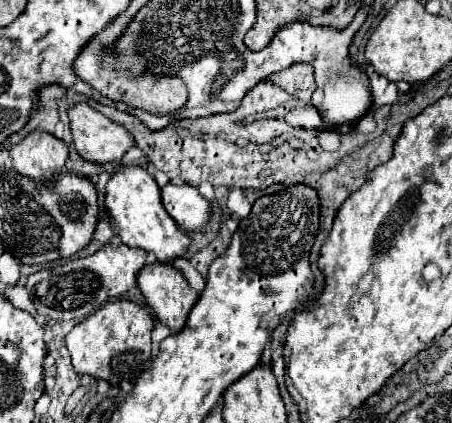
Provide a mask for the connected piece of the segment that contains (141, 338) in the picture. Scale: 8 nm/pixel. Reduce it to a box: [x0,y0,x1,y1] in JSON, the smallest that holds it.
[66,299,154,385]

